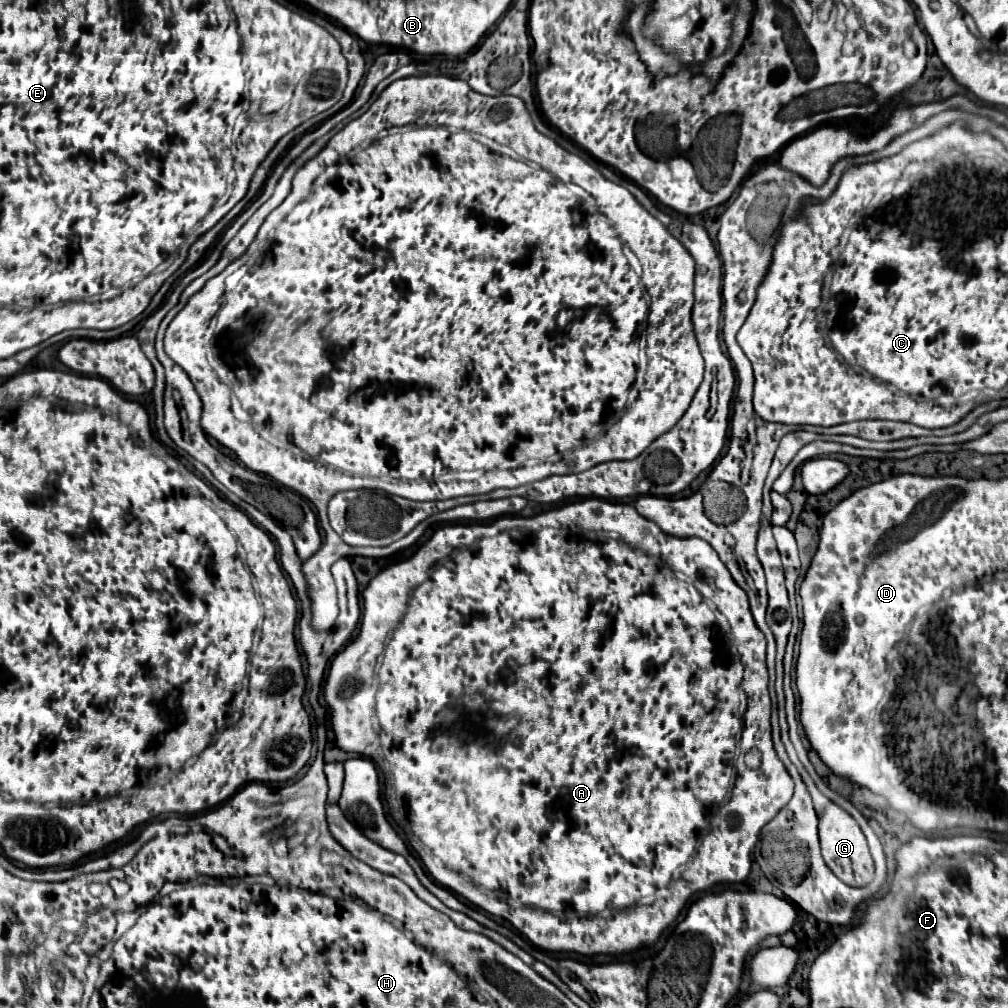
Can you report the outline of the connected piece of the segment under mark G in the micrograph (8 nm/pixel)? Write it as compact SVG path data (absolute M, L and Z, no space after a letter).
M784 734L784 744L786 744L786 752L790 756L790 760L798 766L798 772L814 800L814 808L816 808L816 814L818 814L818 820L820 820L820 846L822 846L822 856L826 860L826 864L830 866L830 870L848 886L856 886L856 888L862 888L866 884L870 884L874 880L874 860L868 852L868 844L866 844L866 838L860 830L860 826L856 824L856 820L846 812L842 810L840 806L836 806L834 802L830 802L812 782L812 778L808 776L808 772L804 770L804 766L800 762L796 762L796 752L788 740L788 736Z

